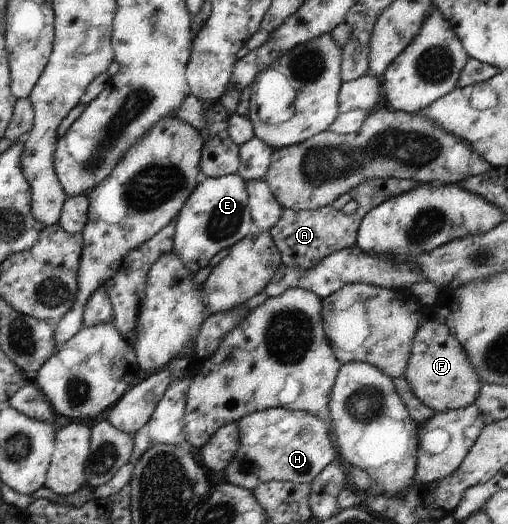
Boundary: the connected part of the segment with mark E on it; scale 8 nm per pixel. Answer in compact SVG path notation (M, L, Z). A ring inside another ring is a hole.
M238 173L207 177L200 181L189 195L176 220L172 253L181 258L181 262L191 274L197 274L217 252L231 248L256 230L248 205L245 181Z

